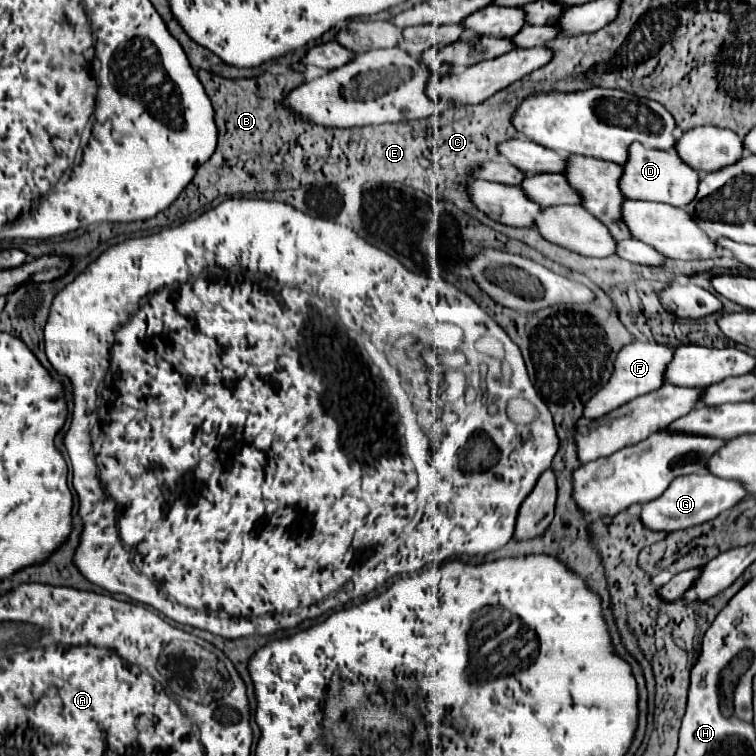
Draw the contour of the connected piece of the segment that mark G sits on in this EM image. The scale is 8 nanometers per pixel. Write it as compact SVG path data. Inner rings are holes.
M703 471L699 475L685 475L685 477L675 479L675 483L671 483L671 487L667 487L667 491L659 499L643 505L641 521L655 531L673 533L673 531L689 529L689 527L695 527L695 525L715 519L719 513L735 507L747 495L749 493L743 483L733 481L733 479L715 477L709 471Z

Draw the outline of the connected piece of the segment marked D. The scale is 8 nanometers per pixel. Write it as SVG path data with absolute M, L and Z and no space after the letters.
M633 143L629 151L629 159L623 165L625 173L621 179L623 193L627 199L637 199L637 201L657 201L657 203L667 203L673 207L685 207L689 205L695 195L697 195L697 185L701 181L699 173L691 169L687 163L681 161L675 149L671 151L657 151L657 149L647 149L641 143Z

